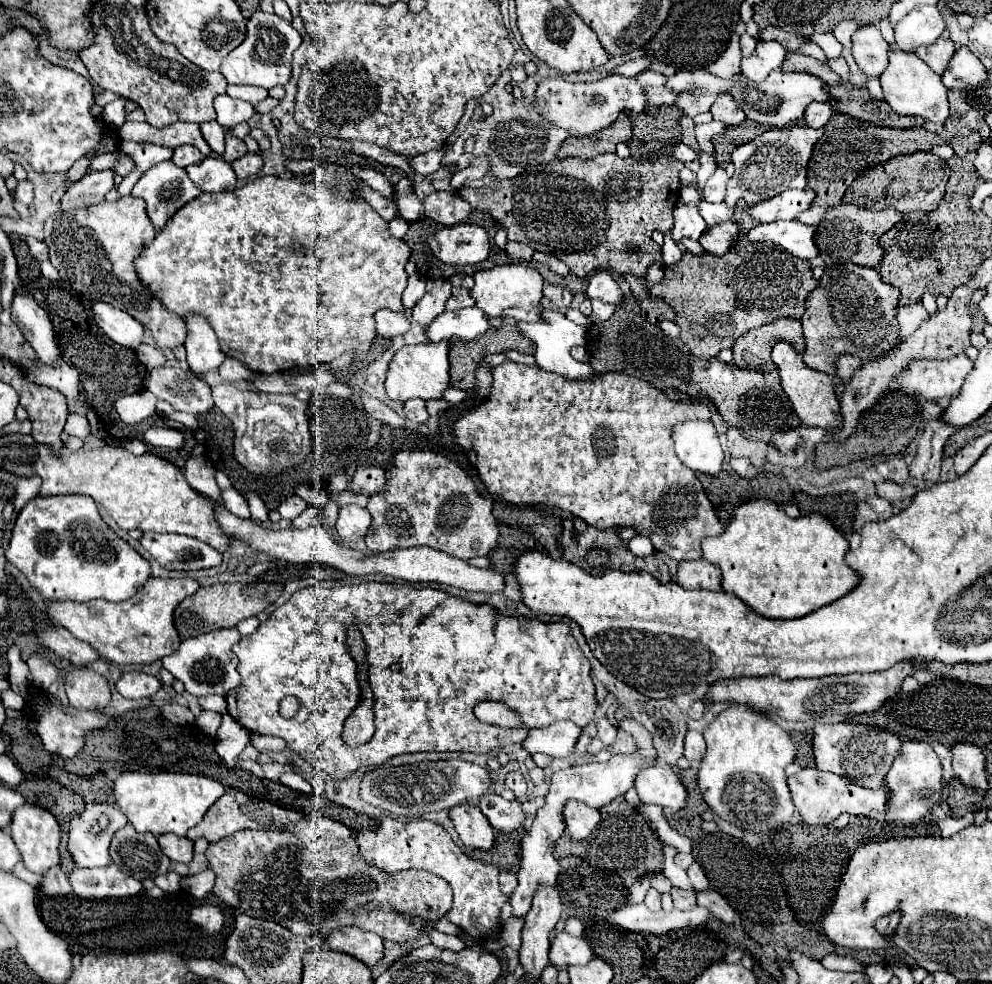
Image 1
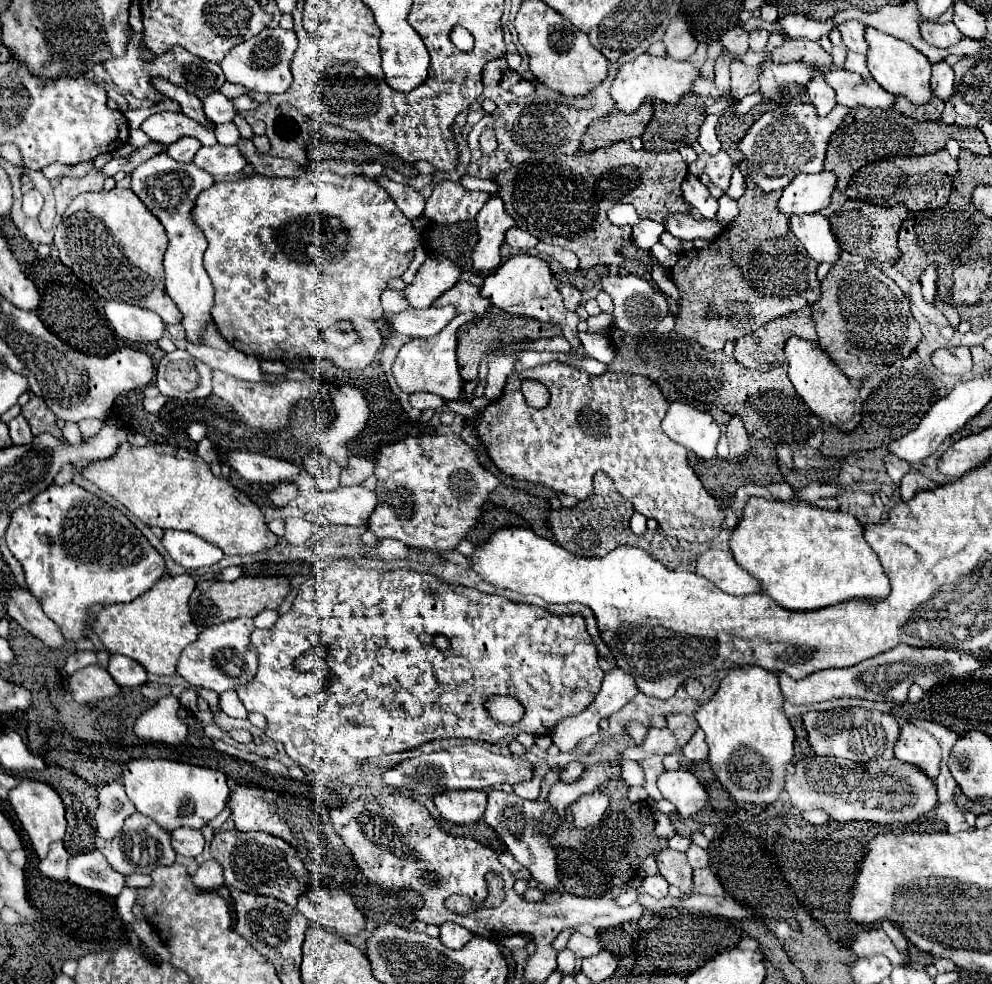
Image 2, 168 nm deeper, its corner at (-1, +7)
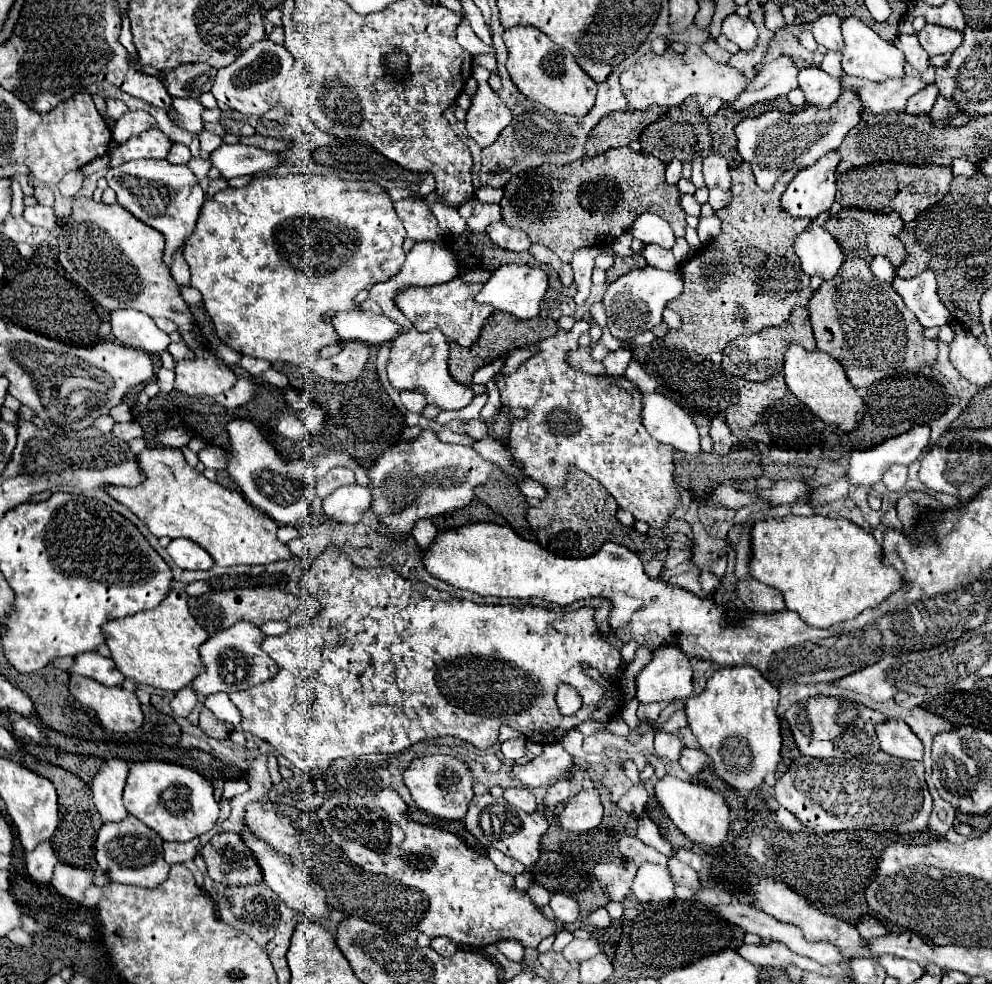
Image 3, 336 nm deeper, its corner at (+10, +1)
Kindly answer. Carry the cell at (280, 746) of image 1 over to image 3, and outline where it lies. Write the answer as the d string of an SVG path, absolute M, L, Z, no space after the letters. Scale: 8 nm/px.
M202 708L202 712L200 712L200 724L198 724L198 726L200 726L208 736L218 738L218 740L226 740L226 738L230 736L230 732L234 730L232 724L214 718L214 714L212 714L208 708Z

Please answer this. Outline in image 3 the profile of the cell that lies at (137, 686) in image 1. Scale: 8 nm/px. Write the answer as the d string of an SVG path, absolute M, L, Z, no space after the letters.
M82 652L74 656L70 674L92 678L104 686L120 686L124 682L124 676L118 672L112 658L104 658L98 652Z

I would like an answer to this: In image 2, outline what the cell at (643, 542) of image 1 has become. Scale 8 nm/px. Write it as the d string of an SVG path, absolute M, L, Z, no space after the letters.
M635 512L635 514L633 514L633 518L631 518L631 530L633 530L633 534L643 536L643 534L647 532L647 518L645 518L643 514Z

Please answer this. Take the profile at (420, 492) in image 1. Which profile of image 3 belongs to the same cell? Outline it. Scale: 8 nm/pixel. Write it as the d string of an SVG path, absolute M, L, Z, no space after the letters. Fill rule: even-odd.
M422 430L412 442L402 442L388 448L370 468L372 482L372 510L380 518L380 532L388 534L408 534L416 520L432 518L438 514L464 508L472 496L474 486L484 484L492 472L492 462L484 460L468 446L446 444L438 440L434 430ZM430 474L432 484L414 486L414 482L424 482Z

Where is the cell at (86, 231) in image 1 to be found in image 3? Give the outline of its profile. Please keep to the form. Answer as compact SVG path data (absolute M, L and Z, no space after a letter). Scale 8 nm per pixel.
M78 198L74 210L58 234L60 264L86 292L104 308L134 308L152 318L170 318L193 351L202 348L202 336L188 304L182 300L176 280L162 262L164 236L128 214L118 204L104 204L92 198Z

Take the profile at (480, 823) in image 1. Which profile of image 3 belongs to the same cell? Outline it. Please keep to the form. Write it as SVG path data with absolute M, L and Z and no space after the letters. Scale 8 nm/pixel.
M432 754L424 758L412 760L412 764L402 772L404 784L408 786L412 800L428 814L446 818L446 820L460 820L466 810L470 800L474 798L474 776L468 770L464 762L460 762L454 756L446 754Z

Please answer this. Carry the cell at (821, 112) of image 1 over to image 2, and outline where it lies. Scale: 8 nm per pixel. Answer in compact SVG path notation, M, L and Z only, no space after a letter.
M817 72L817 76L811 80L811 88L807 88L811 104L819 112L819 116L827 116L835 108L835 92L831 86L825 84L823 76Z

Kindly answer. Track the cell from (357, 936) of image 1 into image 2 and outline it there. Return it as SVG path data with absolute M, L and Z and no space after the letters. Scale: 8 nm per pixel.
M315 886L307 896L299 896L297 910L303 912L309 922L345 938L357 936L365 930L363 912L355 906L355 900L341 890Z

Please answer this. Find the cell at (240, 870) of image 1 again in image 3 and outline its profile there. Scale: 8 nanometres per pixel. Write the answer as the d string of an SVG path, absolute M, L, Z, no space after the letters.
M234 832L214 834L202 848L202 858L208 866L208 874L214 882L226 886L244 886L262 882L260 868L240 836Z

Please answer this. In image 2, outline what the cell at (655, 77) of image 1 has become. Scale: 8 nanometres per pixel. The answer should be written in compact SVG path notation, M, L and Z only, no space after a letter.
M675 16L667 26L663 36L663 44L667 48L667 56L673 60L689 60L697 48L695 38L691 36L687 22L683 16Z

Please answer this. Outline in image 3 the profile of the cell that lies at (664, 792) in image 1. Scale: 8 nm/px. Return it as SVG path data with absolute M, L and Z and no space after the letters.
M664 776L656 784L656 800L666 810L670 820L678 826L678 830L684 832L692 842L704 844L704 846L724 844L730 828L730 806L726 804L722 794L712 792L706 786L684 782L676 776Z

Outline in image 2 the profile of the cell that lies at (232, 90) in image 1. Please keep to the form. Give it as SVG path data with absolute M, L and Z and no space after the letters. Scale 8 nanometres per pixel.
M225 82L225 84L223 84L223 88L219 88L219 92L221 92L221 94L225 94L225 96L229 96L229 98L237 98L237 96L247 94L249 90L247 90L245 86L241 86L241 84L231 84L231 82Z

